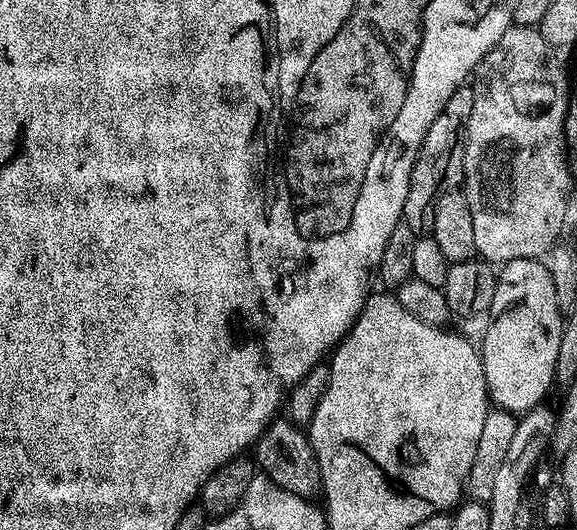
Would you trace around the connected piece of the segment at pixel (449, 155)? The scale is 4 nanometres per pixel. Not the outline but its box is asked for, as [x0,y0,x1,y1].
[403,86,473,234]

